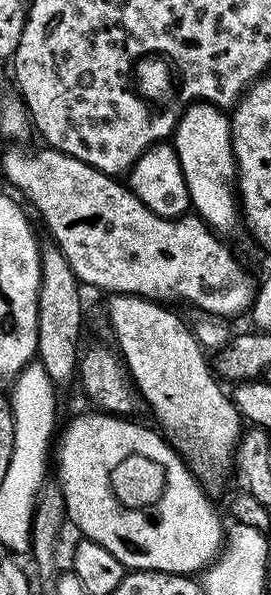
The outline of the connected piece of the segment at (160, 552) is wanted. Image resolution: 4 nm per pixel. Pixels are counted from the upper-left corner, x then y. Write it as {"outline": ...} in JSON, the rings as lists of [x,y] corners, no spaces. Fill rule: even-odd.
{"outline":[[[89,411],[93,413],[81,413],[65,430],[60,433],[55,441],[55,453],[57,449],[57,477],[56,484],[61,486],[61,494],[65,500],[65,512],[68,520],[73,521],[75,528],[81,532],[80,536],[86,541],[99,543],[99,547],[107,547],[119,563],[125,565],[126,570],[136,571],[138,569],[154,569],[164,573],[184,573],[186,575],[197,575],[206,567],[213,564],[217,554],[223,548],[223,529],[221,533],[221,517],[217,509],[212,505],[210,494],[206,492],[200,481],[189,471],[188,465],[181,460],[180,453],[165,440],[164,436],[156,428],[148,429],[145,425],[136,425],[133,419],[126,419],[121,415],[114,415],[104,411]]]}

